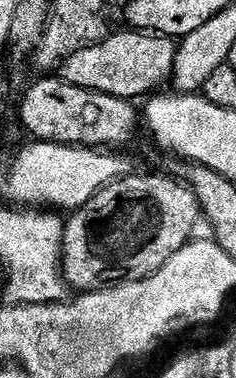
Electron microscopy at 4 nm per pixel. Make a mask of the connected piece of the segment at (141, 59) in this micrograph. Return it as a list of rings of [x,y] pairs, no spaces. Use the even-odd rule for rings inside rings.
[[[112,31],[100,44],[90,44],[77,50],[70,58],[63,61],[62,79],[85,90],[113,94],[117,98],[132,102],[138,101],[138,96],[147,98],[158,93],[162,89],[159,87],[163,83],[166,85],[171,79],[176,41],[172,37],[153,32],[126,31]]]

